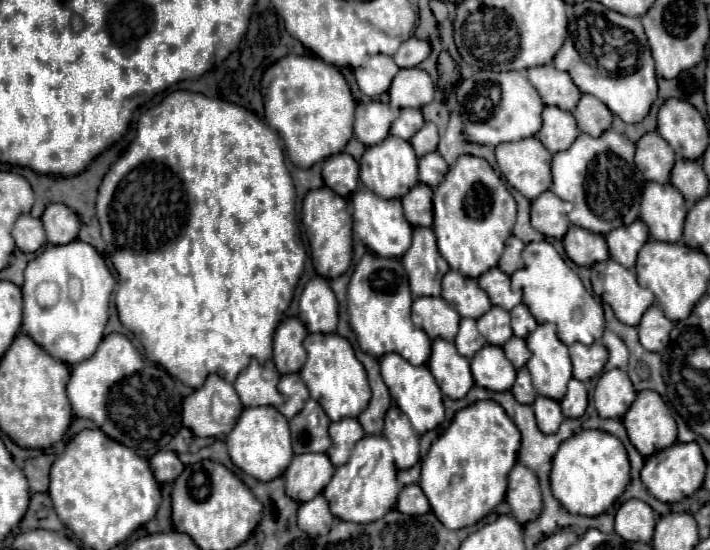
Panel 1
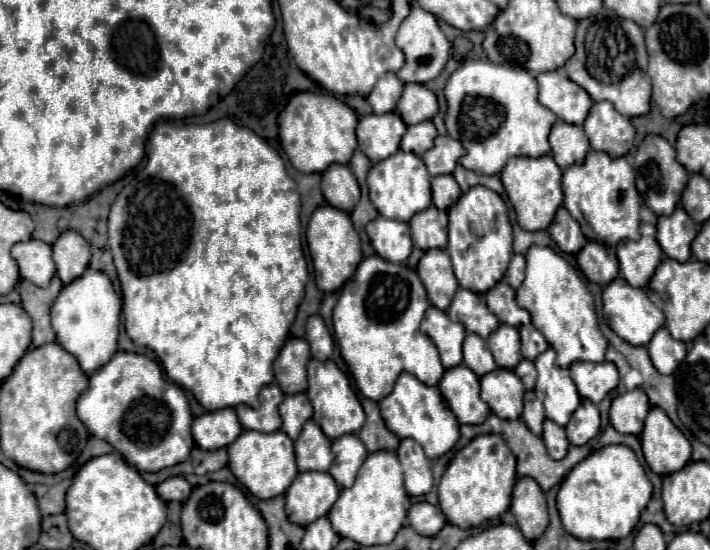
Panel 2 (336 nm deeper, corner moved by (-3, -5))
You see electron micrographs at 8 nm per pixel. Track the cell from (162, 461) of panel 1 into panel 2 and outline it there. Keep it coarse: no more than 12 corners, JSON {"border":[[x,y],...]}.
{"border":[[182,475],[156,485],[164,501],[184,503],[192,485]]}

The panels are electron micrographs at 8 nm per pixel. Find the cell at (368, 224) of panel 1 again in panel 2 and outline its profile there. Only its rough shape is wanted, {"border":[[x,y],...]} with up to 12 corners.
{"border":[[376,217],[366,225],[386,261],[404,263],[412,251],[404,221]]}

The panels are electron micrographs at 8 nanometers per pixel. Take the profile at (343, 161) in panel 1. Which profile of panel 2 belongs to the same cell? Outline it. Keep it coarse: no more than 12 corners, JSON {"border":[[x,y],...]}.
{"border":[[330,165],[322,175],[328,205],[350,213],[360,187],[348,165]]}

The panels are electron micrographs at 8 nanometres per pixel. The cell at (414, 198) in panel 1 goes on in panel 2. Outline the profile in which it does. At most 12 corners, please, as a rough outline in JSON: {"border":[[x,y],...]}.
{"border":[[434,205],[408,225],[422,251],[446,247],[446,211]]}

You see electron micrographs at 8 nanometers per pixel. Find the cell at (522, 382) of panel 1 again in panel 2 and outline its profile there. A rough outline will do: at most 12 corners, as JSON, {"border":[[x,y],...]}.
{"border":[[534,391],[524,393],[522,421],[542,435],[544,407]]}

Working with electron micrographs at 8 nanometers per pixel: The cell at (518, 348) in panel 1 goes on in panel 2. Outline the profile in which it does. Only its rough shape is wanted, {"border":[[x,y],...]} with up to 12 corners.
{"border":[[522,359],[514,373],[530,391],[536,383],[536,369],[532,361]]}

